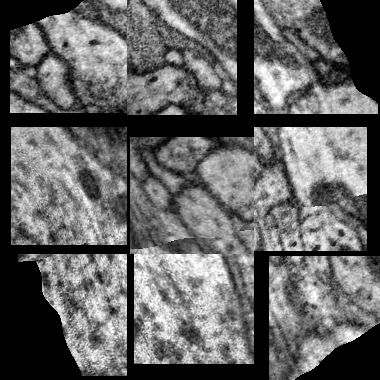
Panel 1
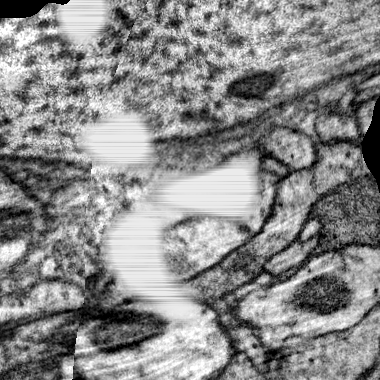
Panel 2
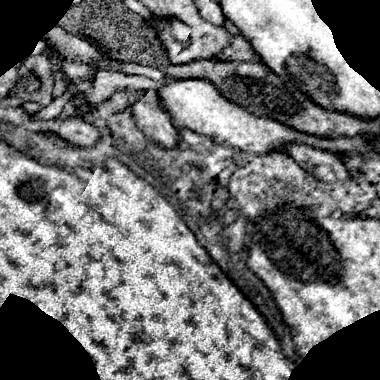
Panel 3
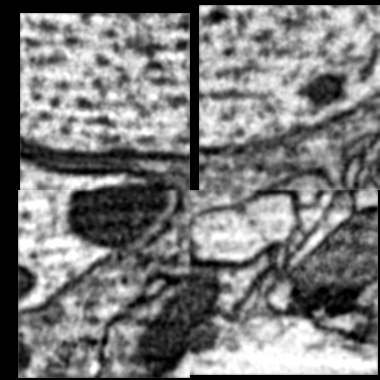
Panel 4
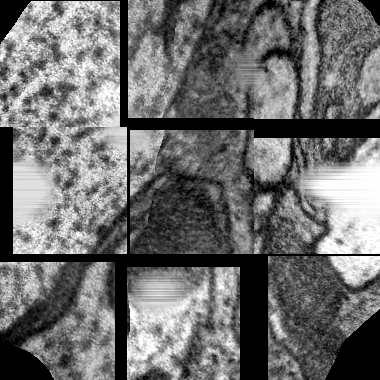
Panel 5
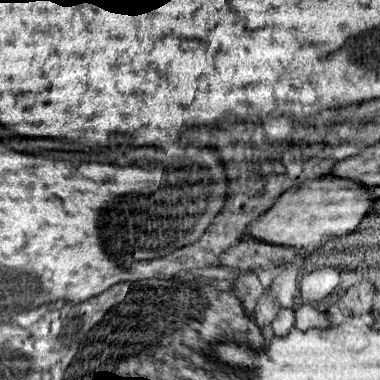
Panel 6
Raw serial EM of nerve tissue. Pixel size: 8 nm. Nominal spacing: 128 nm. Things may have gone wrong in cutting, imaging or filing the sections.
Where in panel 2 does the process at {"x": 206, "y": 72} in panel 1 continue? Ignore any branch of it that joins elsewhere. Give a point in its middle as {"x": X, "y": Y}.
{"x": 295, "y": 255}

